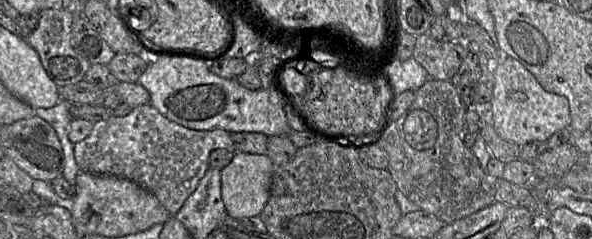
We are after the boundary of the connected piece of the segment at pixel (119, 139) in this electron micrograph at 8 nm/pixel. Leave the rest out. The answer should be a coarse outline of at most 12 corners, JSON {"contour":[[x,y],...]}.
{"contour":[[148,103],[95,122],[79,171],[131,180],[175,215],[234,151]]}

